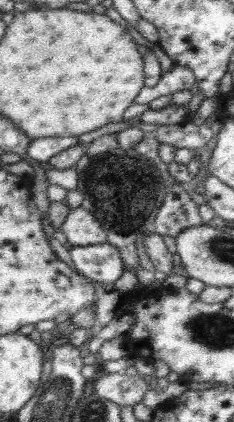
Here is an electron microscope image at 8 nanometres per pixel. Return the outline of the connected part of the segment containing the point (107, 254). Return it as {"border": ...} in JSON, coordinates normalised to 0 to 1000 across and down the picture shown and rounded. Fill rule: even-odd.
{"border":[[[457,573],[432,581],[312,583],[299,604],[333,647],[440,673],[500,666],[538,640],[513,597]]]}

